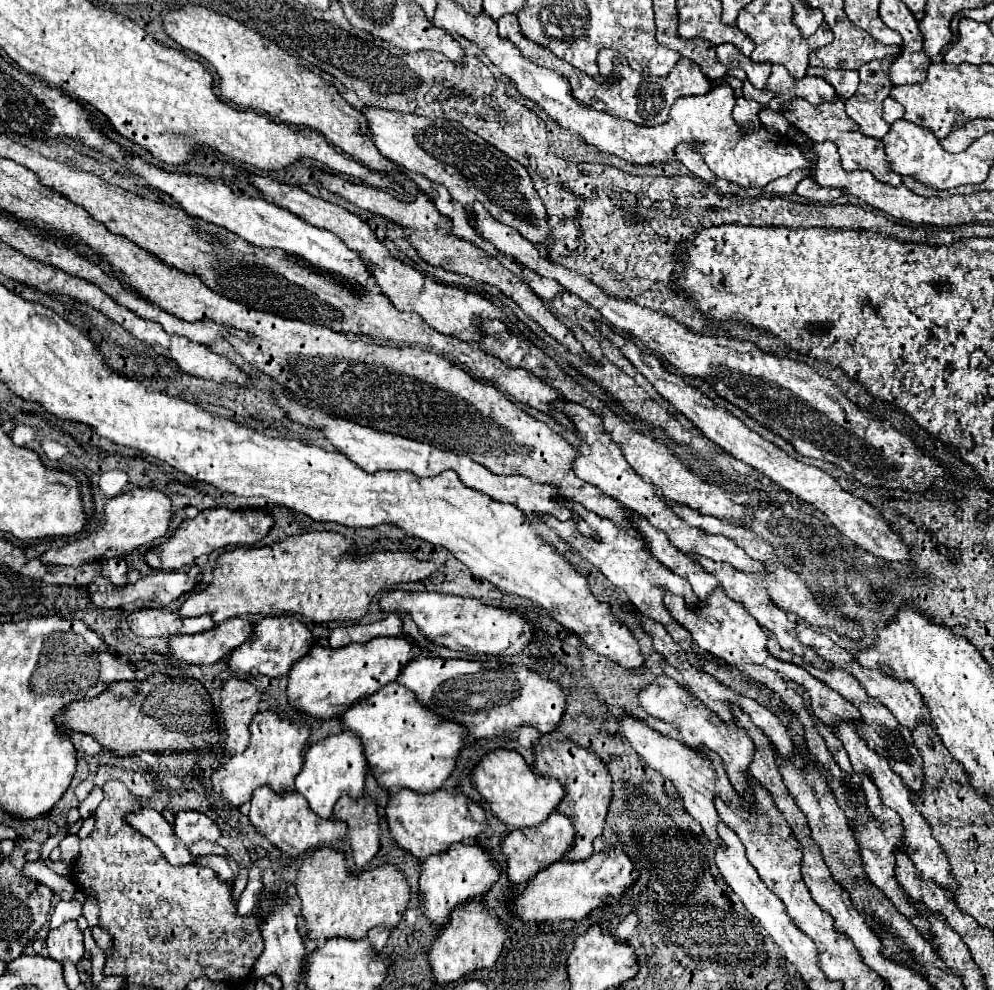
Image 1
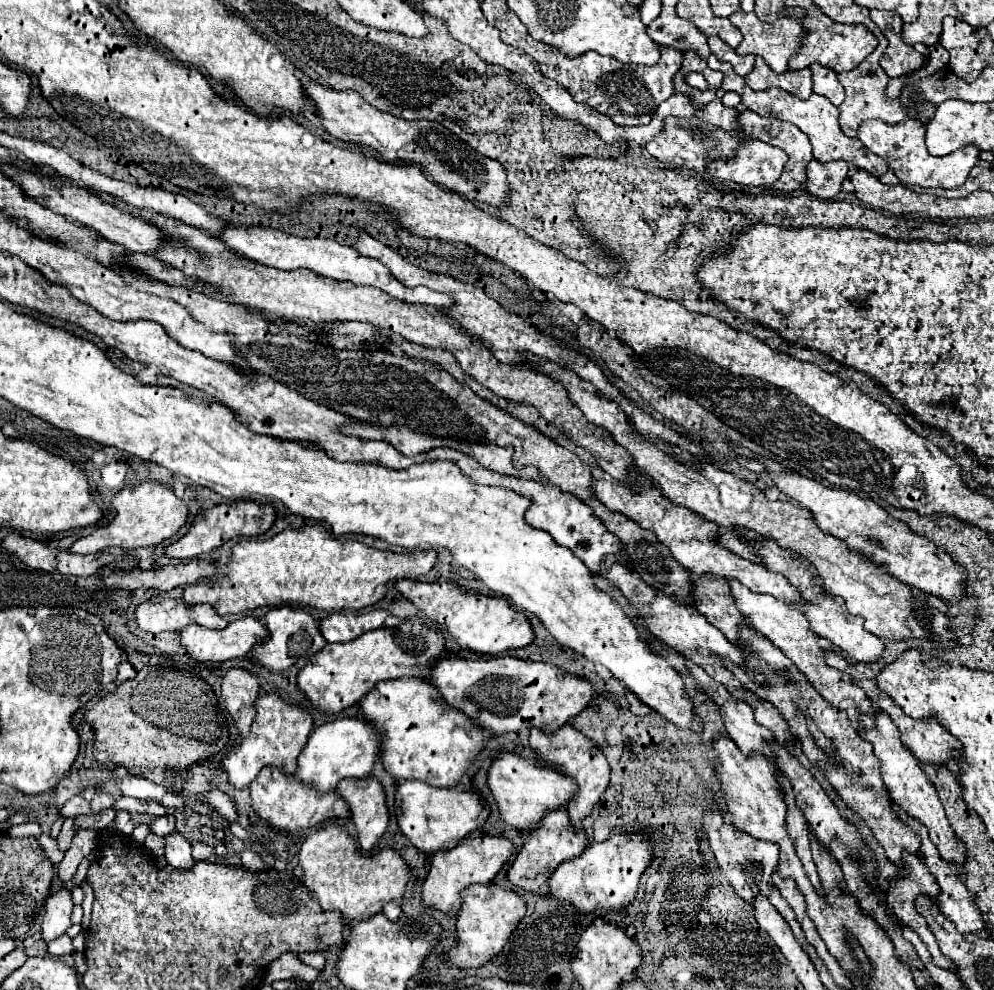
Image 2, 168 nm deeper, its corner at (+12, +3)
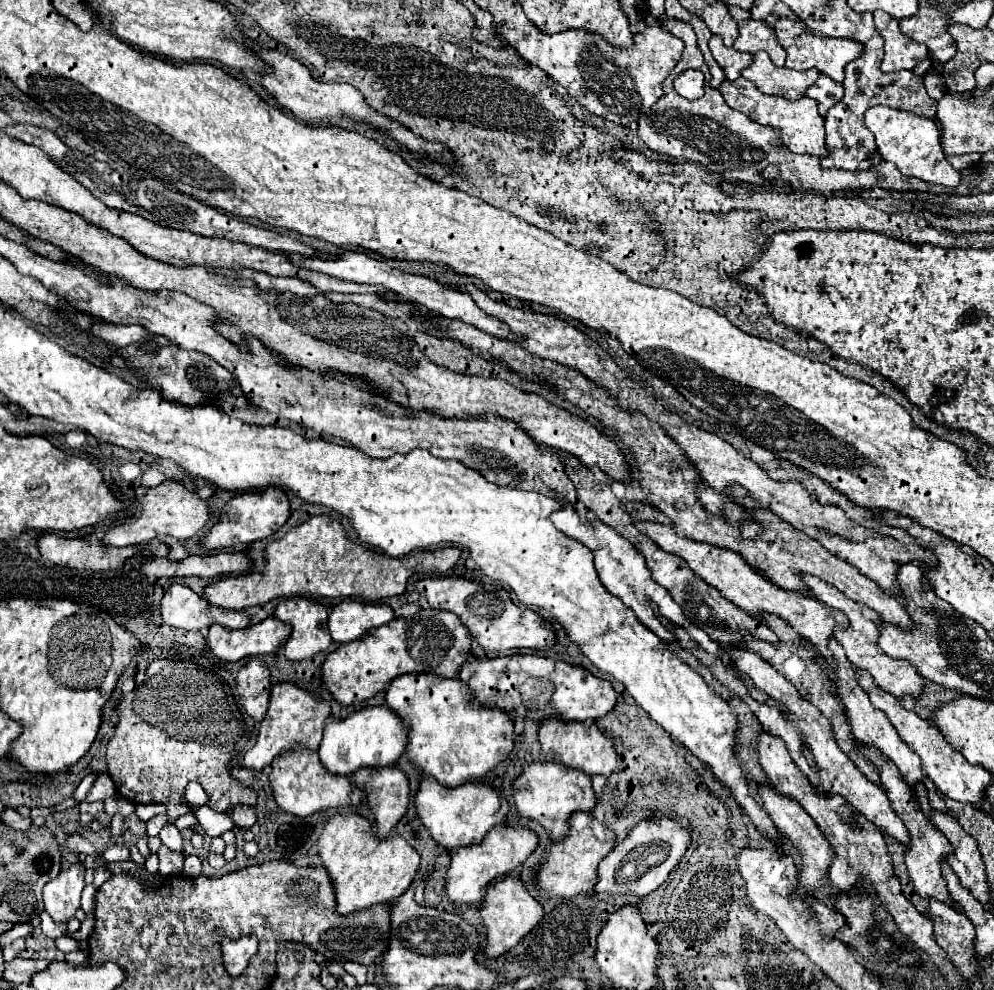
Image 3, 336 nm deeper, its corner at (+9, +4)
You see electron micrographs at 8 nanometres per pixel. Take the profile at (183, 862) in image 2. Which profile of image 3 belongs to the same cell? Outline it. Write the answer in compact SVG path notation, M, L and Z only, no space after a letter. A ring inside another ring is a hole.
M175 824L163 826L161 832L159 832L159 838L161 838L161 842L163 842L167 848L171 848L171 850L181 850L181 848L183 848L183 836L181 836L181 832L175 828Z

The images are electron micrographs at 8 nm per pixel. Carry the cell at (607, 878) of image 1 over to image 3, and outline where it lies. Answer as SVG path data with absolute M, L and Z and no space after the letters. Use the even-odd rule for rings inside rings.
M643 820L639 822L625 840L621 840L609 856L599 864L599 882L593 888L595 894L637 894L647 896L657 890L669 876L669 872L685 856L691 842L691 826L683 826L675 820Z

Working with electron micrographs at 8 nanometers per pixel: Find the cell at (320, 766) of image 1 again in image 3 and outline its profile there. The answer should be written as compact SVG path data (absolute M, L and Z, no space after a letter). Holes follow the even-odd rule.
M387 704L367 706L367 708L353 712L345 720L329 722L325 726L323 742L317 750L317 754L323 762L323 766L331 774L349 776L363 766L369 766L369 768L393 766L405 754L407 734L409 734L409 724L397 712L389 710Z

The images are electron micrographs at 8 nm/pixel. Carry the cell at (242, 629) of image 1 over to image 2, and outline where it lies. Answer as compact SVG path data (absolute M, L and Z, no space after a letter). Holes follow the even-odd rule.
M242 617L228 623L228 627L224 629L206 629L200 625L188 625L182 631L178 631L178 635L180 635L180 645L186 649L190 657L198 661L228 661L236 657L242 659L258 641L264 641L268 637L268 631L254 617Z

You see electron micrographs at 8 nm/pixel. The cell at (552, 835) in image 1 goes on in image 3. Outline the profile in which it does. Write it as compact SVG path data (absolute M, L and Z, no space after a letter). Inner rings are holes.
M575 812L569 820L571 832L565 840L553 844L547 852L547 862L541 866L537 882L543 890L547 890L553 898L573 898L577 894L587 894L597 884L597 866L599 862L615 848L617 838L615 832L601 824L593 814Z

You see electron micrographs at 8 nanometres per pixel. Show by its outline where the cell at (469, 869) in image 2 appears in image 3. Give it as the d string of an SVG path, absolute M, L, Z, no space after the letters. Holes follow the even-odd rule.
M499 826L493 828L481 844L457 848L453 852L453 860L447 872L447 894L453 902L463 904L481 904L487 886L509 872L513 872L519 864L523 864L537 848L539 836L529 828L511 828L511 826Z

